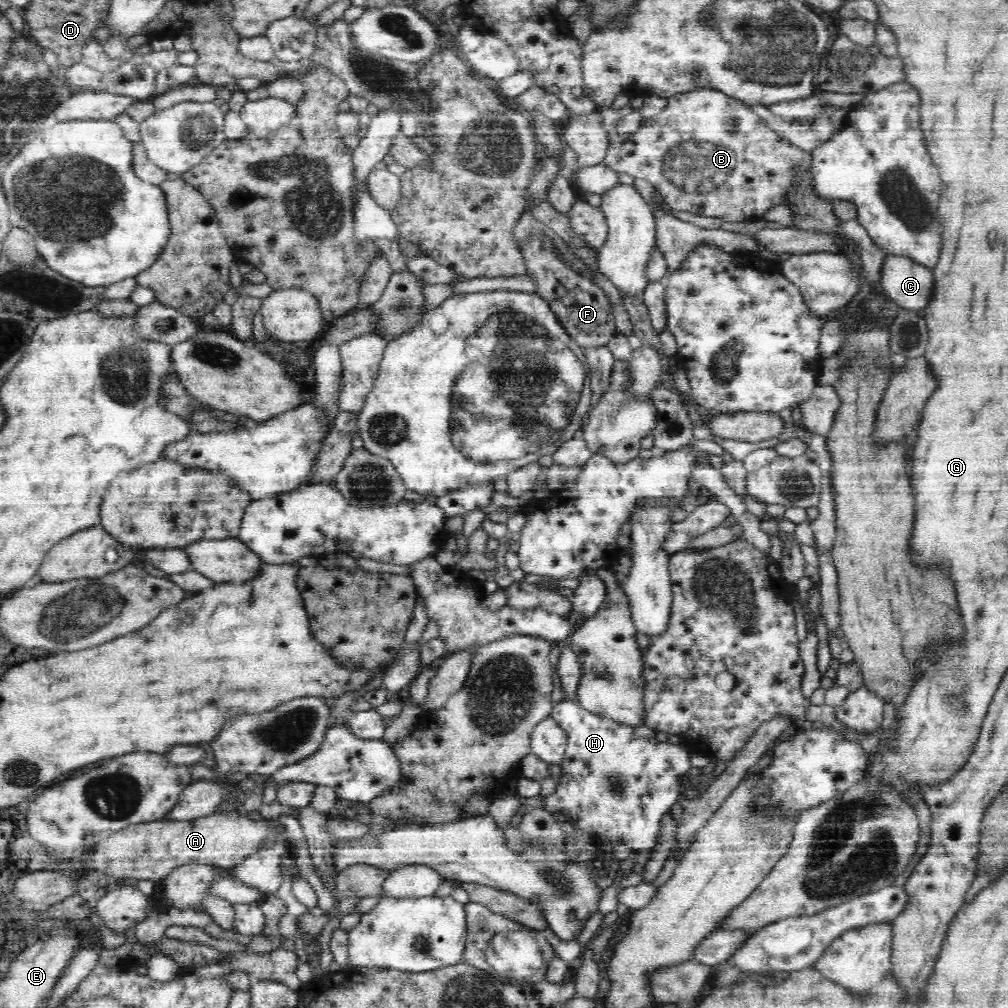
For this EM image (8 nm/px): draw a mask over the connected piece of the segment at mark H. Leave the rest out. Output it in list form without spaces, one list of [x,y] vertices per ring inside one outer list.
[[[566,699],[555,704],[551,717],[554,722],[560,724],[568,733],[568,748],[561,764],[561,770],[563,771],[561,782],[557,785],[557,790],[552,796],[544,797],[545,806],[543,808],[548,811],[564,810],[568,814],[568,818],[574,818],[574,822],[571,823],[574,829],[583,830],[592,836],[598,837],[599,842],[606,842],[608,840],[608,842],[615,842],[615,844],[624,843],[624,846],[628,846],[634,854],[649,852],[650,856],[652,856],[659,841],[664,817],[670,814],[670,808],[674,804],[680,803],[680,798],[684,796],[684,790],[687,789],[688,784],[690,784],[695,774],[695,770],[690,763],[690,753],[685,750],[683,743],[680,740],[674,739],[667,743],[660,743],[656,739],[656,731],[649,726],[643,727],[638,731],[626,730],[626,727],[615,726],[609,719],[598,718],[598,716],[586,711],[579,704],[576,705],[576,703],[572,703],[572,701]]]

